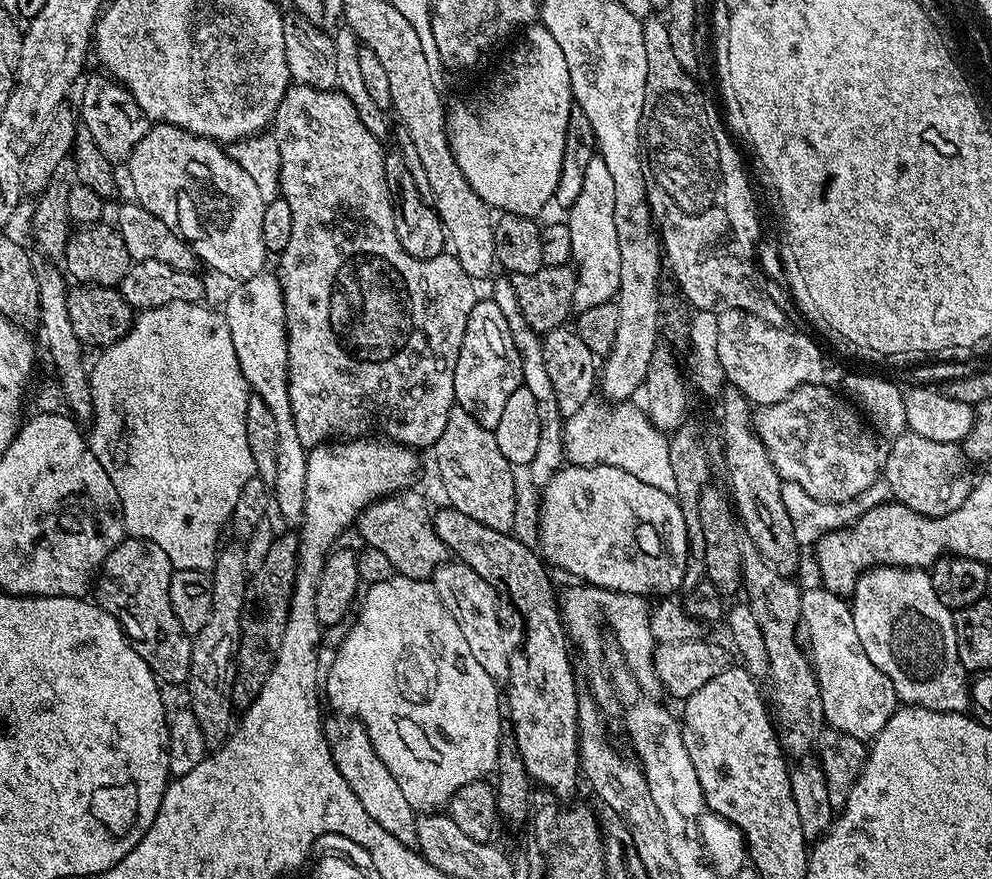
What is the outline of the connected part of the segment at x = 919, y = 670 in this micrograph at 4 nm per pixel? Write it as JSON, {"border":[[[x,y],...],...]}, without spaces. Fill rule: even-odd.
{"border":[[[895,566],[870,570],[857,582],[850,607],[866,658],[890,678],[905,705],[935,712],[969,711],[970,673],[958,658],[953,609],[938,602],[927,571]]]}

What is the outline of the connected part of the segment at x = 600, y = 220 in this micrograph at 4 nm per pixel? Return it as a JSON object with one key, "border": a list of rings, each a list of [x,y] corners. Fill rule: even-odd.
{"border":[[[593,155],[583,174],[582,190],[568,209],[566,223],[570,230],[571,252],[578,266],[573,281],[572,310],[582,313],[594,305],[609,303],[620,291],[621,254],[614,225],[614,182],[606,162]]]}

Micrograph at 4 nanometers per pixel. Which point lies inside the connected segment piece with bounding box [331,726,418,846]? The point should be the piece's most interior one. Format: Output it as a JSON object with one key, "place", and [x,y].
{"place":[374,786]}

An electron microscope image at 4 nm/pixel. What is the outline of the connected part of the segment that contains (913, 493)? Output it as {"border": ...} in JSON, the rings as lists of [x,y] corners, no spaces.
{"border":[[[905,431],[903,435],[893,439],[890,446],[892,449],[889,452],[887,449],[882,460],[882,476],[885,481],[888,479],[888,488],[896,495],[893,496],[895,503],[904,504],[923,516],[945,516],[958,510],[958,506],[962,506],[974,484],[971,479],[968,481],[968,476],[964,473],[966,460],[958,451],[956,444],[934,442],[930,438],[922,438],[917,432]]]}

